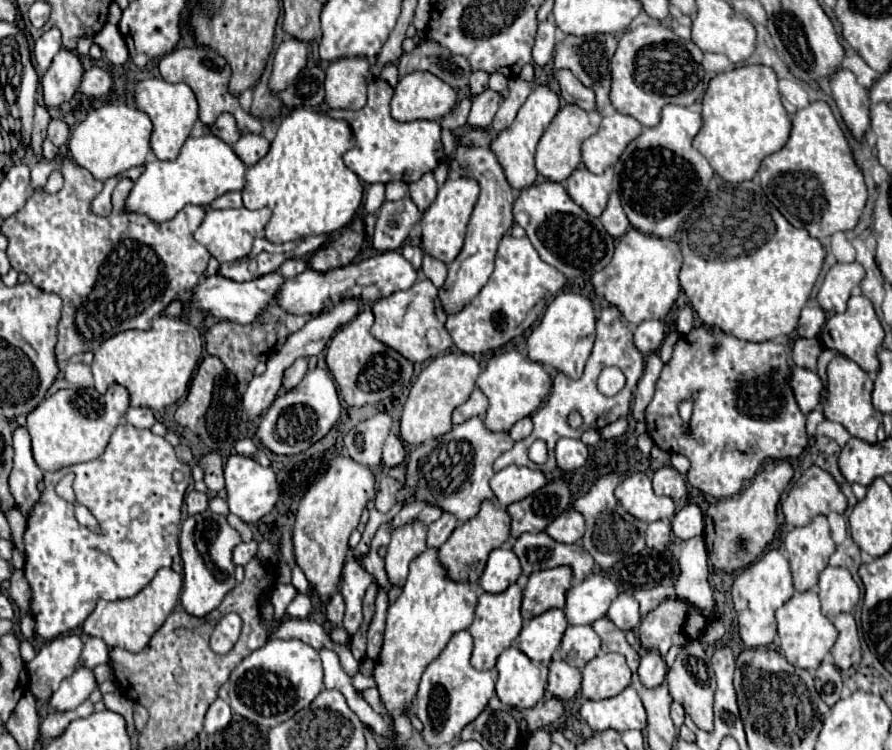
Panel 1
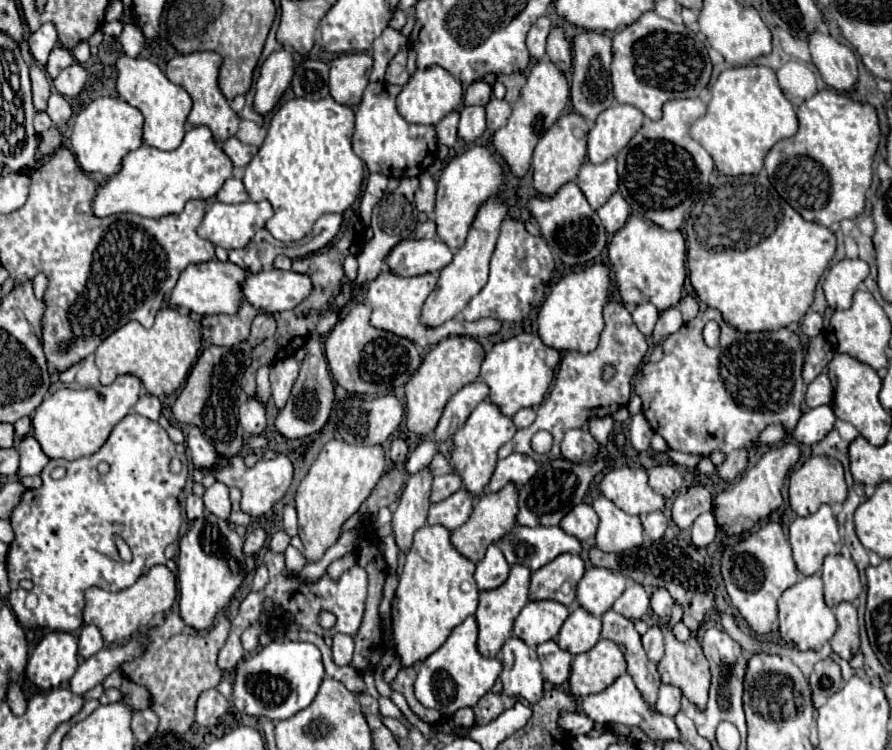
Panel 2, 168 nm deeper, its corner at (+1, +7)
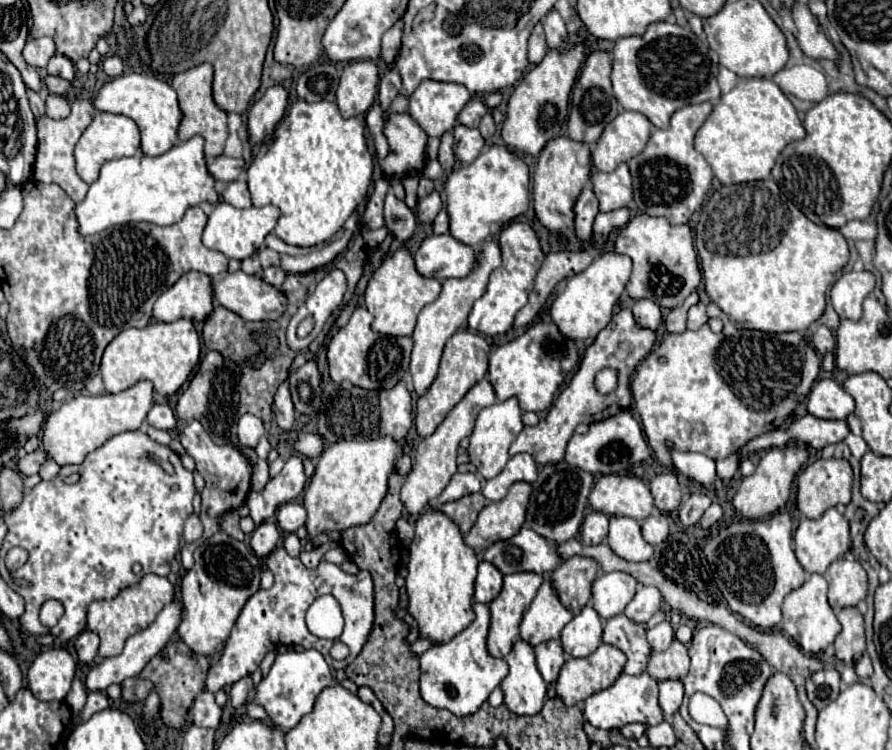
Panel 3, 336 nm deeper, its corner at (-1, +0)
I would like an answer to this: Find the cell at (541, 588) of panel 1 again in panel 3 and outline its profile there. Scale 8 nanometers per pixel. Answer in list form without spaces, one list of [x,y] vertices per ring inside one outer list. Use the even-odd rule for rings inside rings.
[[[570,557],[560,563],[560,567],[552,573],[554,589],[560,601],[576,615],[592,597],[592,581],[600,571],[598,563],[590,557]],[[576,601],[576,607],[572,603]]]

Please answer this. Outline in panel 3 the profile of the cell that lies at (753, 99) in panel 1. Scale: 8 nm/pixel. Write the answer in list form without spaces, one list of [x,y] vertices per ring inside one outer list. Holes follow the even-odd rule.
[[[740,79],[738,85],[724,93],[714,105],[706,123],[698,129],[694,147],[710,163],[722,185],[768,179],[782,149],[806,137],[804,125],[782,89],[772,79]]]

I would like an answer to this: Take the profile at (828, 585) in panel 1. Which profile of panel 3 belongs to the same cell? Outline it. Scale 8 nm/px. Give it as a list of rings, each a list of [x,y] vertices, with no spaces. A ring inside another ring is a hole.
[[[838,559],[824,573],[830,589],[828,601],[832,609],[858,605],[868,591],[868,577],[856,559]]]

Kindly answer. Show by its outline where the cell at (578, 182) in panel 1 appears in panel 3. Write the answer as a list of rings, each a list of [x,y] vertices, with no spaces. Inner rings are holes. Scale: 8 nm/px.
[[[622,163],[612,173],[592,173],[592,189],[600,201],[600,211],[614,211],[632,203],[630,169]]]

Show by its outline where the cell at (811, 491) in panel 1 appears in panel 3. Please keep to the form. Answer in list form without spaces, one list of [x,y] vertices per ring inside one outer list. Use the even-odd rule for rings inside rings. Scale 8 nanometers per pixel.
[[[816,459],[798,475],[798,509],[818,519],[838,503],[850,503],[852,467],[846,459]]]

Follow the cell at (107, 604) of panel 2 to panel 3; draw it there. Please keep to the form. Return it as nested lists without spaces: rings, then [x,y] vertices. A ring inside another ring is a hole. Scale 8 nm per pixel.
[[[144,575],[142,581],[122,589],[114,599],[104,599],[104,601],[94,601],[88,609],[88,627],[90,631],[98,633],[100,637],[100,657],[112,657],[122,653],[122,647],[128,637],[134,633],[146,629],[148,625],[154,623],[156,615],[174,599],[174,587],[166,577],[160,575]]]

